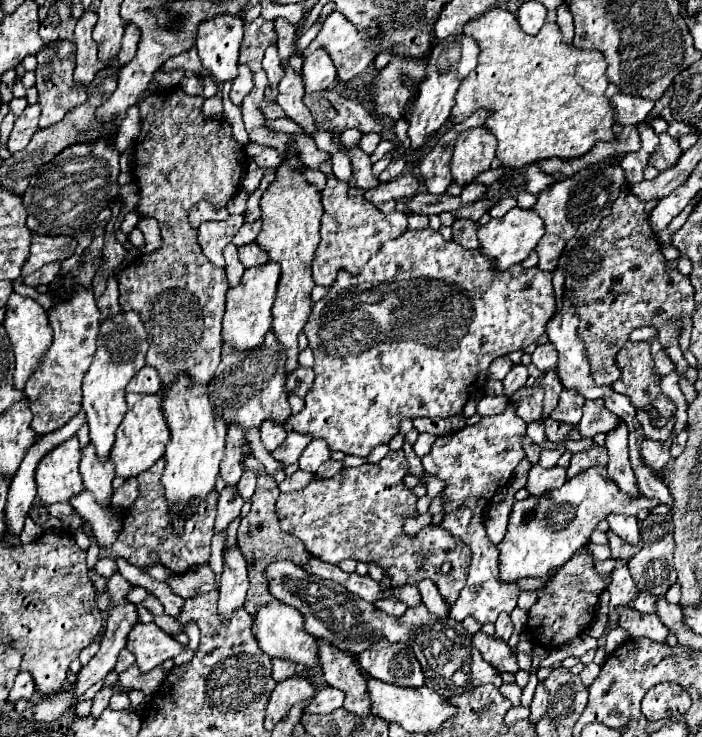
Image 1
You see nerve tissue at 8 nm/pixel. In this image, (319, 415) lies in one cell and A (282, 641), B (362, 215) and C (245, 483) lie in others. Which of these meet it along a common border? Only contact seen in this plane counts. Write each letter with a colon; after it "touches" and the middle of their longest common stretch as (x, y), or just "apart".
A: apart
B: touches (367, 262)
C: apart

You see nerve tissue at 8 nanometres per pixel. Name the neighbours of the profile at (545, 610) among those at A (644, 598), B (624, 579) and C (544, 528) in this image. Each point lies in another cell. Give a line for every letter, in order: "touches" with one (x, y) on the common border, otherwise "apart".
A: apart
B: touches (608, 583)
C: touches (569, 559)

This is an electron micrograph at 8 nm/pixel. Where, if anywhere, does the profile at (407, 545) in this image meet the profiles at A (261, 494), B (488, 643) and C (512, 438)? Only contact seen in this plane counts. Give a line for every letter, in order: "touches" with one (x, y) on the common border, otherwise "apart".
A: touches (286, 531)
B: apart
C: touches (469, 562)

